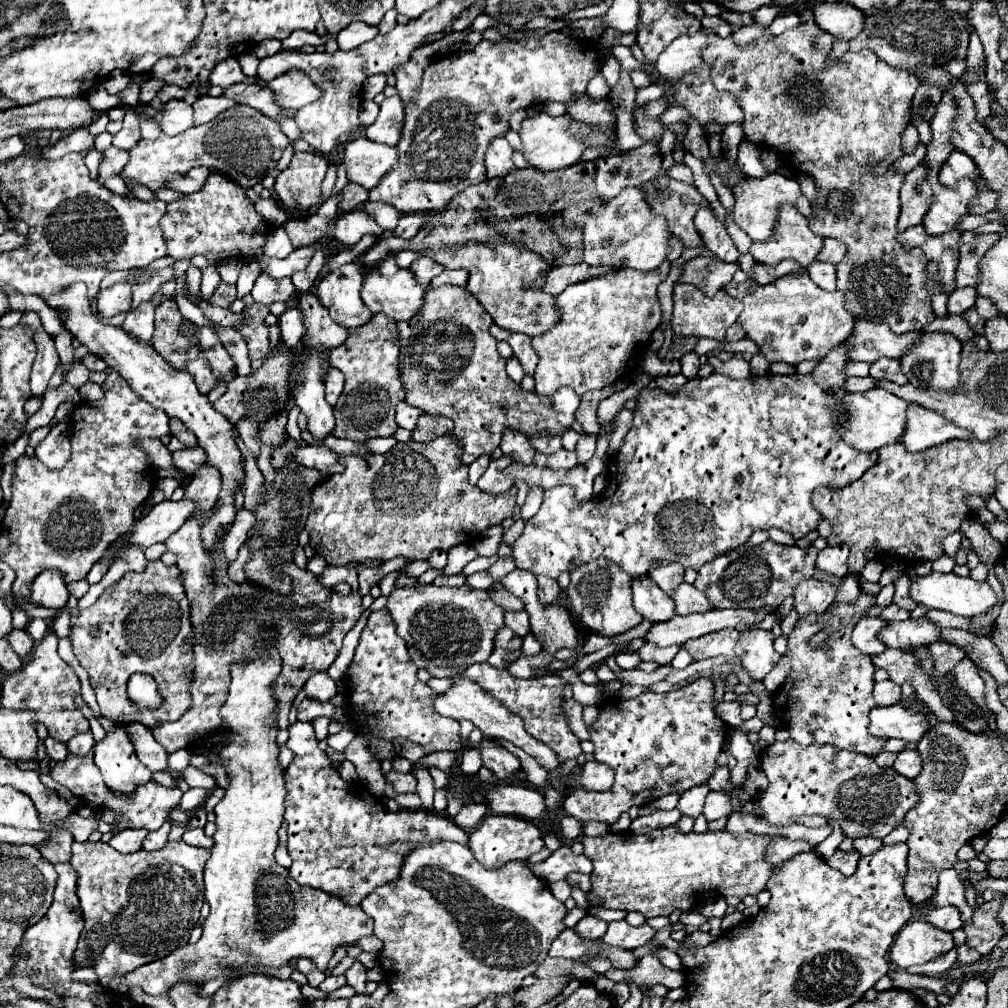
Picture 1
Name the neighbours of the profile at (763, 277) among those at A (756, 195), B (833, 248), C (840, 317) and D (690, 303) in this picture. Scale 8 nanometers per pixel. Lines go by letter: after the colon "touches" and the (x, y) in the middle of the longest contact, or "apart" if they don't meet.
A: apart
B: apart
C: touches (776, 278)
D: apart

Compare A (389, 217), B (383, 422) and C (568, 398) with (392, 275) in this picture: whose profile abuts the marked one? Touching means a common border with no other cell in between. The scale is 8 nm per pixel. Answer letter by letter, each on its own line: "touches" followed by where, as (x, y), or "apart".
A: apart
B: touches (385, 316)
C: touches (419, 311)

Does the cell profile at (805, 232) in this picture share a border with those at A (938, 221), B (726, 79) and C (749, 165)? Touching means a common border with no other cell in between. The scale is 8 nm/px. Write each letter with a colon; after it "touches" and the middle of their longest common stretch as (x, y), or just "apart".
A: apart
B: touches (813, 230)
C: apart

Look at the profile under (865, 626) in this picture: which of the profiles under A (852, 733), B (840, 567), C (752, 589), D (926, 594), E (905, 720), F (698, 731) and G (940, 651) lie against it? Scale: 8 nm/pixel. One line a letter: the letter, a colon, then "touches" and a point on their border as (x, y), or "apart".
A: touches (852, 642)
B: apart
C: apart
D: apart
E: apart
F: apart
G: apart

